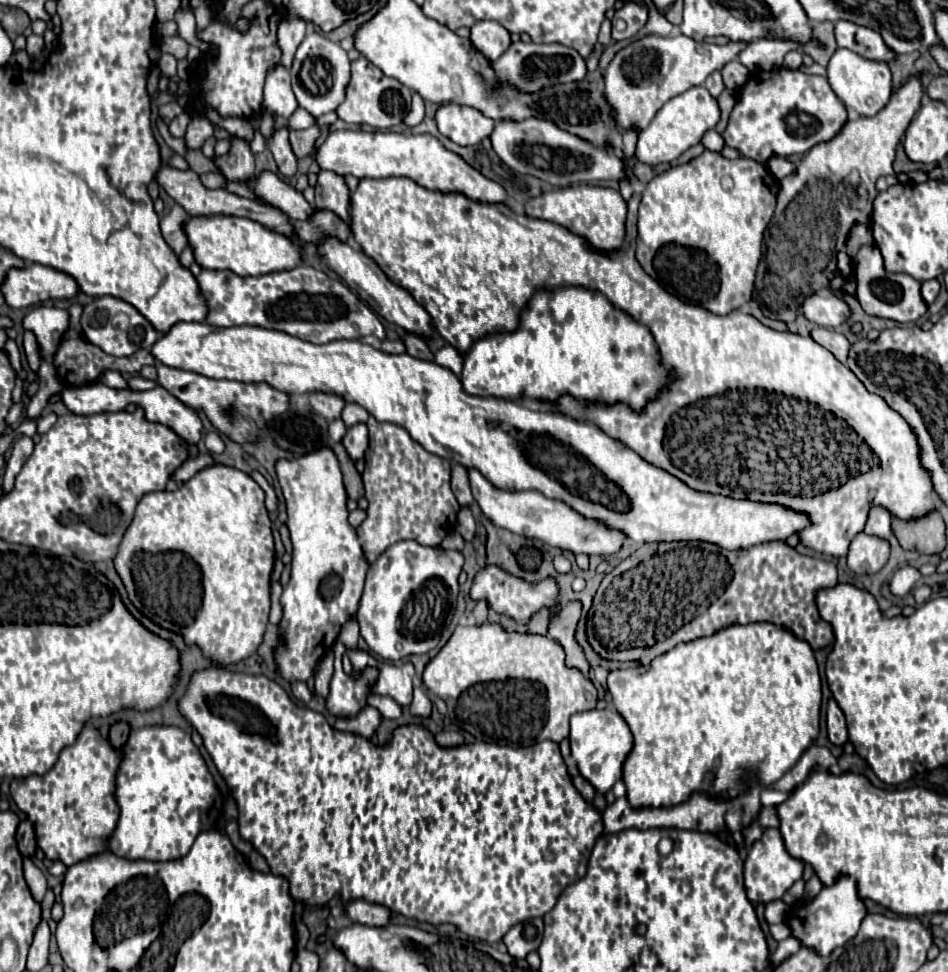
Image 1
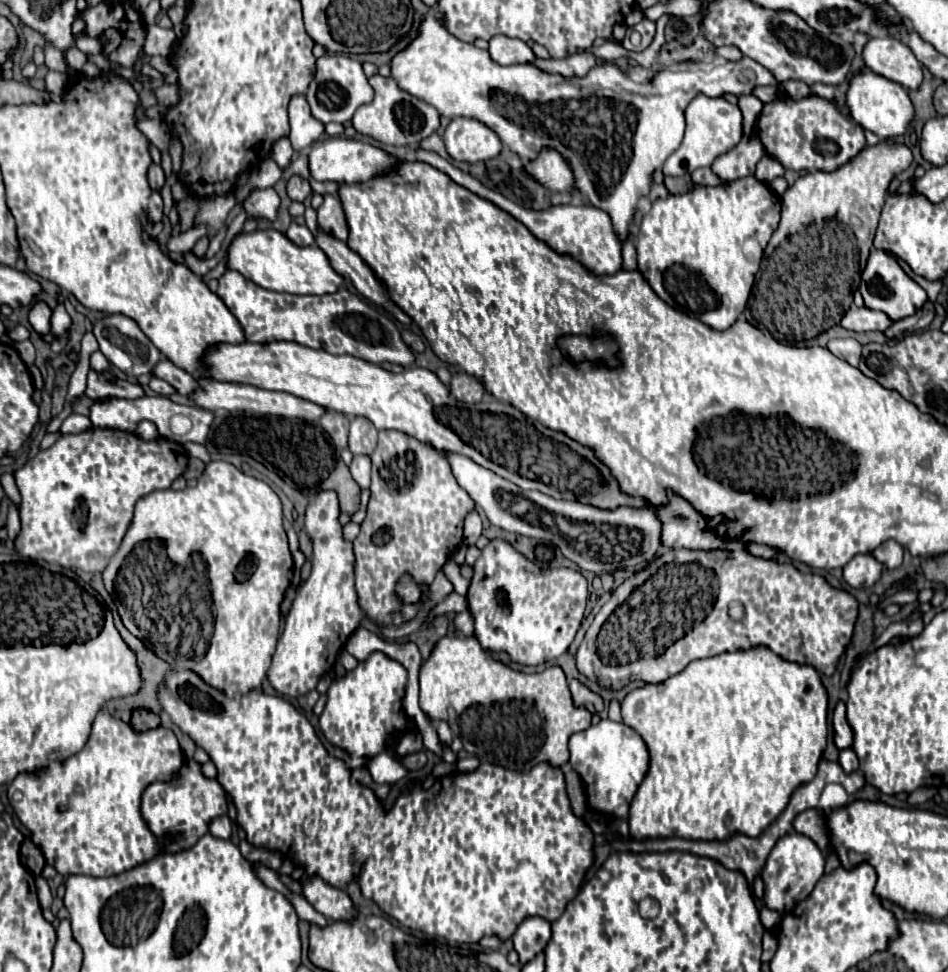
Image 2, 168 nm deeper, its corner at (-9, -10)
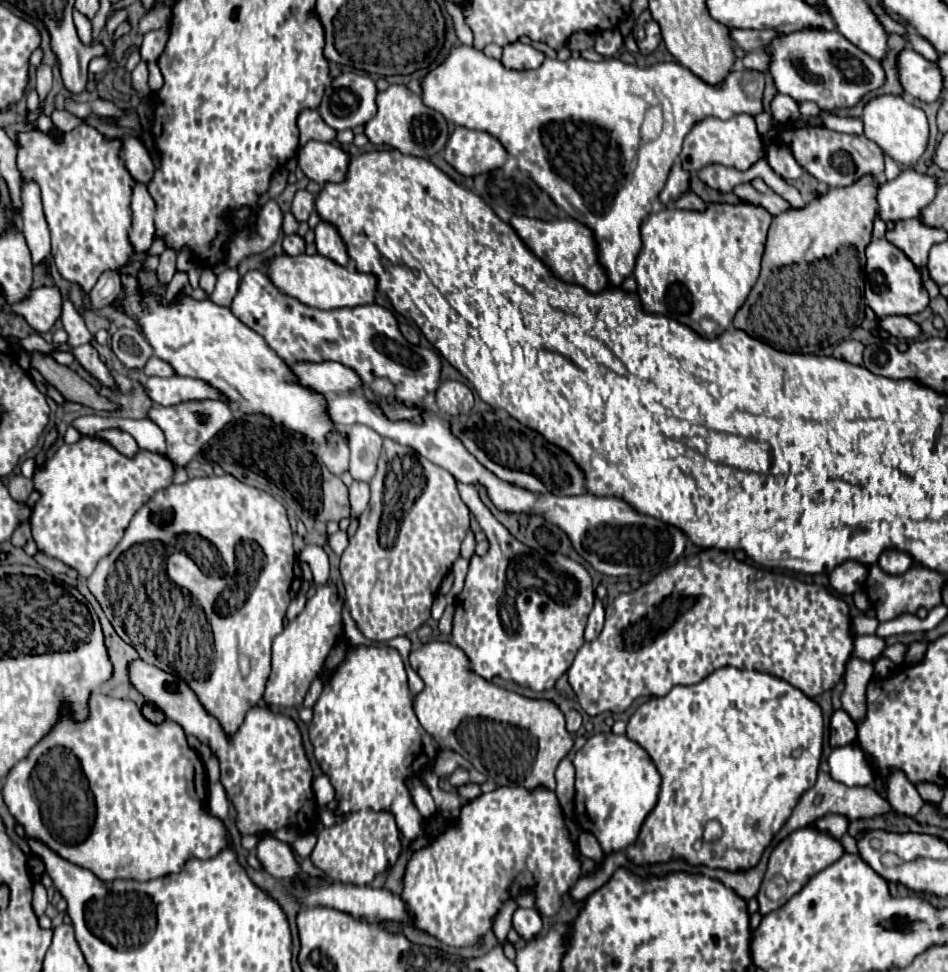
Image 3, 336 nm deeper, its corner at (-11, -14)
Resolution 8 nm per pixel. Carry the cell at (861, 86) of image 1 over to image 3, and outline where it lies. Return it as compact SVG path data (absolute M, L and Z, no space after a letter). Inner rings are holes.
M879 95L865 103L863 107L863 125L865 137L875 141L889 157L901 165L913 165L925 151L929 127L923 109L905 101L901 95Z

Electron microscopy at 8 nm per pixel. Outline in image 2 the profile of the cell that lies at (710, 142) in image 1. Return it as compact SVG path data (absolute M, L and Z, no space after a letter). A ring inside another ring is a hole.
M744 135L737 147L727 153L727 157L717 157L713 161L711 171L725 181L743 179L755 173L761 157L765 157L765 147L761 147L757 135Z

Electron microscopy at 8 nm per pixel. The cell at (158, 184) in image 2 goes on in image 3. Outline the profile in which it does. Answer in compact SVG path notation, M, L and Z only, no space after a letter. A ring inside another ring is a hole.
M137 137L123 139L123 161L131 171L133 179L139 183L149 183L155 175L155 165L145 149L145 145Z

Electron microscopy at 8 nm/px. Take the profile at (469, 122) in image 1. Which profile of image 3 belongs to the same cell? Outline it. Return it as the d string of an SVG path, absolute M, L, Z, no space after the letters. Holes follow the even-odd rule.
M457 127L445 145L443 157L461 175L479 175L499 169L507 159L507 151L485 131Z

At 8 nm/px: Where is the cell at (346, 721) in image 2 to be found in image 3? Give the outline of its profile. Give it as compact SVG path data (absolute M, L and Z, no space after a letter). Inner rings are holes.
M357 647L347 651L347 659L339 665L331 683L323 687L319 701L313 707L313 721L309 725L309 737L315 747L315 757L329 775L337 799L339 809L337 813L353 813L359 809L389 809L397 819L397 827L403 835L413 841L423 835L423 817L415 809L411 795L405 787L405 779L409 775L419 775L421 769L429 767L435 759L437 745L431 735L421 727L415 709L413 709L413 695L407 685L407 671L399 653L391 647Z

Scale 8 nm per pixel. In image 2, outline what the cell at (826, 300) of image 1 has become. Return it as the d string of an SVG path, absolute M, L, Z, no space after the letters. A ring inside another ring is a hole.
M851 307L841 319L841 327L851 331L885 331L893 321L883 311L873 311L867 307Z

